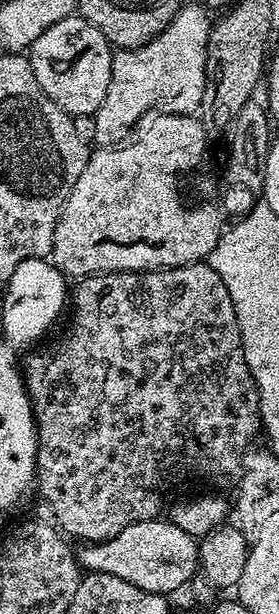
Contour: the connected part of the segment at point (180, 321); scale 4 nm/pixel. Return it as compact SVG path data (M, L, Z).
M210 262L161 267L157 271L108 271L101 275L88 275L76 283L79 284L76 287L74 284L69 295L71 320L67 323L67 332L56 343L32 350L26 356L27 363L25 359L21 370L23 385L31 402L31 412L35 414L37 491L39 487L40 497L51 506L56 519L54 522L64 536L72 540L79 539L83 543L104 543L117 537L117 533L121 533L121 529L129 525L160 518L163 494L186 479L208 479L215 489L223 489L219 487L227 487L230 483L231 487L240 477L243 455L256 442L255 434L260 434L261 431L259 394L245 361L241 329L237 325L237 313L233 309L229 289L225 289L225 281L217 277Z

